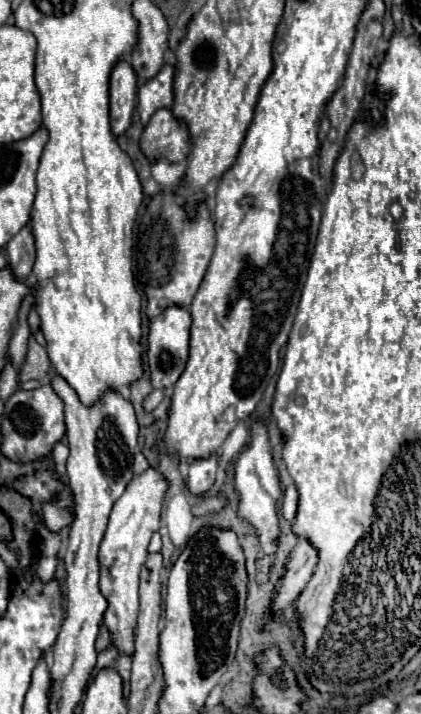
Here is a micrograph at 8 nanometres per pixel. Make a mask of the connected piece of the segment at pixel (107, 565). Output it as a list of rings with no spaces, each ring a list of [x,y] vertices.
[[[148,468],[136,476],[126,492],[116,500],[108,530],[100,544],[100,590],[108,600],[108,610],[104,614],[104,624],[110,630],[112,642],[120,654],[134,654],[134,632],[138,616],[138,580],[140,568],[148,556],[150,536],[160,528],[160,512],[166,498],[170,482],[154,468]]]

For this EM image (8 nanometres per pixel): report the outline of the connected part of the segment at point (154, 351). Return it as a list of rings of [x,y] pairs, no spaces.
[[[170,306],[152,320],[148,334],[148,366],[154,388],[172,388],[178,382],[188,360],[190,326],[192,326],[190,312],[182,306]]]

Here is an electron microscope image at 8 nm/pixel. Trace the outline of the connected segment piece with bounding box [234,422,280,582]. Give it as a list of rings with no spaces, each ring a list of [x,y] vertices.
[[[262,422],[254,424],[252,444],[236,460],[236,472],[234,472],[236,474],[234,484],[236,484],[236,490],[240,494],[238,514],[256,528],[260,546],[266,552],[266,558],[258,562],[258,582],[264,582],[266,576],[268,576],[272,554],[276,550],[276,538],[280,534],[278,532],[278,518],[276,518],[276,500],[280,498],[280,482],[278,482],[278,476],[276,476],[276,470],[274,470],[274,464],[272,464],[272,452],[274,452],[274,448],[272,448],[272,442],[270,442],[268,428]]]

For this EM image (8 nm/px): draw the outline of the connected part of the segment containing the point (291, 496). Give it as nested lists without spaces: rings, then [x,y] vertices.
[[[288,484],[286,492],[284,492],[284,498],[282,498],[282,516],[286,520],[292,520],[294,518],[294,514],[296,514],[296,502],[298,502],[296,486],[294,484]]]

